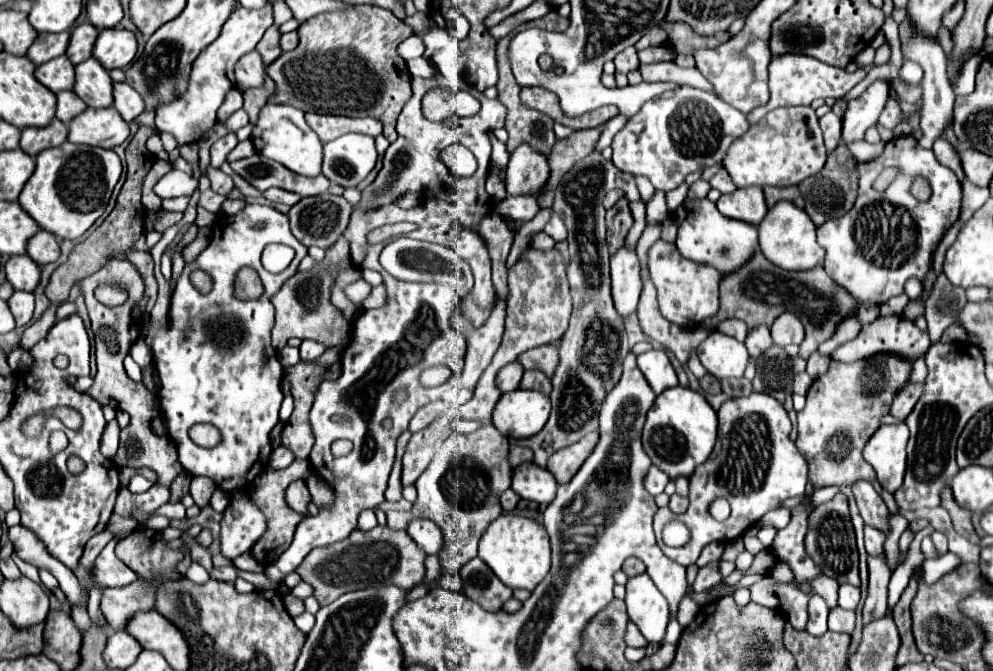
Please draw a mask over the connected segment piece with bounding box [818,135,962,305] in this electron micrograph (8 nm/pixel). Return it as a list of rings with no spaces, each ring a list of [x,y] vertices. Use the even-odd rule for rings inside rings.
[[[912,135],[894,137],[892,141],[888,141],[882,155],[878,155],[876,159],[872,159],[868,163],[858,165],[858,173],[860,173],[860,187],[858,187],[858,199],[856,199],[854,207],[846,215],[842,215],[838,219],[832,219],[832,221],[826,221],[822,227],[818,227],[818,243],[826,249],[824,269],[838,285],[848,289],[848,293],[852,293],[852,297],[856,297],[858,303],[882,305],[890,297],[902,295],[904,293],[904,283],[910,277],[916,277],[918,281],[926,279],[926,275],[932,267],[932,255],[934,255],[938,243],[942,241],[946,231],[954,225],[954,221],[960,215],[962,187],[960,187],[960,181],[954,175],[954,171],[940,165],[936,161],[934,153],[930,149],[920,147],[918,141]],[[884,167],[896,167],[900,173],[898,173],[898,179],[884,193],[878,193],[878,191],[872,189],[872,183]],[[918,175],[924,177],[926,181],[930,181],[930,185],[932,185],[932,195],[924,203],[918,201],[910,193],[912,181]]]

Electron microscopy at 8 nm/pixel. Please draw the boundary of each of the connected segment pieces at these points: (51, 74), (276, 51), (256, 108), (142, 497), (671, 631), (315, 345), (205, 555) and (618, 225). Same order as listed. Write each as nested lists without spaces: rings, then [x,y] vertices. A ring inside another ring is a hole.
[[[60,55],[44,65],[38,65],[34,75],[44,87],[48,87],[54,93],[74,87],[74,65],[68,61],[66,55]]]
[[[272,25],[272,27],[264,33],[264,37],[260,39],[260,43],[256,45],[256,51],[260,53],[264,65],[270,65],[274,59],[280,57],[282,49],[280,49],[278,41],[280,41],[280,31],[278,31],[276,25]]]
[[[270,77],[264,79],[262,87],[244,91],[244,111],[250,115],[250,123],[256,123],[260,109],[266,105],[266,101],[272,93],[274,93],[274,81]]]
[[[158,483],[142,494],[132,494],[127,487],[123,487],[116,498],[114,513],[137,520],[139,516],[151,515],[160,505],[168,503],[168,499],[170,489]]]
[[[670,619],[670,623],[668,623],[668,631],[666,631],[666,637],[664,637],[662,645],[664,645],[664,643],[672,643],[672,645],[676,645],[678,639],[680,639],[680,635],[682,635],[682,627],[680,627],[680,623],[678,623],[676,619]]]
[[[303,340],[300,347],[300,359],[302,361],[313,361],[319,358],[325,351],[326,347],[321,343],[313,340]]]
[[[184,533],[182,539],[190,545],[190,555],[192,555],[192,559],[194,559],[196,563],[200,563],[206,571],[212,571],[212,555],[210,555],[210,551],[208,551],[206,547],[200,547],[200,545],[196,543],[196,539],[190,537],[188,533]]]
[[[622,197],[612,209],[606,211],[606,241],[608,241],[610,255],[614,255],[624,245],[624,239],[626,239],[632,223],[634,223],[634,219],[632,219],[626,197]]]

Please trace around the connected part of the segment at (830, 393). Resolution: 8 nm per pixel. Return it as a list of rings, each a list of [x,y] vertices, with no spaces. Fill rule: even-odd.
[[[884,353],[854,363],[832,361],[828,373],[812,383],[806,395],[806,407],[798,413],[796,447],[808,461],[814,489],[876,479],[874,469],[862,457],[862,449],[880,427],[882,415],[890,411],[898,387],[910,377],[910,369],[912,365],[908,361]]]

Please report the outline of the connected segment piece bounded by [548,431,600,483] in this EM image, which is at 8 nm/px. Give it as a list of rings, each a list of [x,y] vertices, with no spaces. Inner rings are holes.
[[[594,431],[594,433],[588,433],[584,439],[576,441],[574,445],[556,451],[548,459],[548,471],[554,475],[554,479],[558,483],[568,483],[574,477],[574,473],[580,469],[580,465],[588,459],[588,453],[592,453],[598,439],[600,435],[598,431]]]

